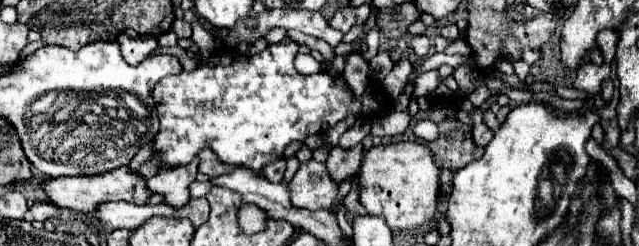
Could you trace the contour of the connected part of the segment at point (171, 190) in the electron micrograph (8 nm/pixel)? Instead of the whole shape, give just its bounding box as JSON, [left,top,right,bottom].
[147,157,199,207]

